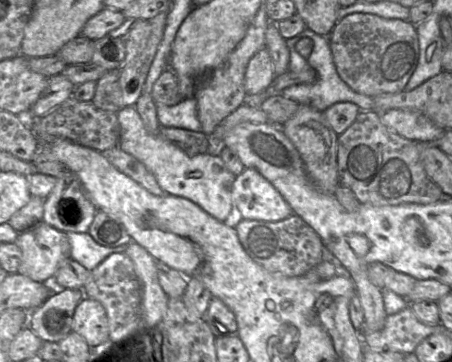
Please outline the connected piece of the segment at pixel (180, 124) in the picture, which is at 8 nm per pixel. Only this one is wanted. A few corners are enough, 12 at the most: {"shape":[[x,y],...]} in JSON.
{"shape":[[193,97],[155,105],[160,126],[202,132]]}

